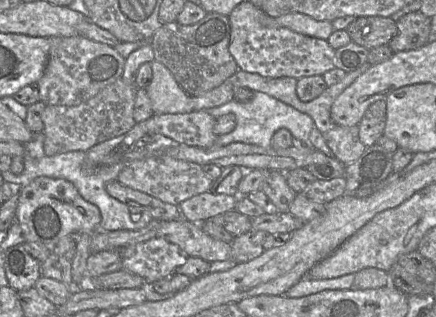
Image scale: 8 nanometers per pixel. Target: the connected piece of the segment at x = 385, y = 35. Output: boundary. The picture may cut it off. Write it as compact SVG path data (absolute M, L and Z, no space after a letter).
M363 16L357 17L345 30L352 42L370 50L388 45L397 34L397 25L391 17Z

